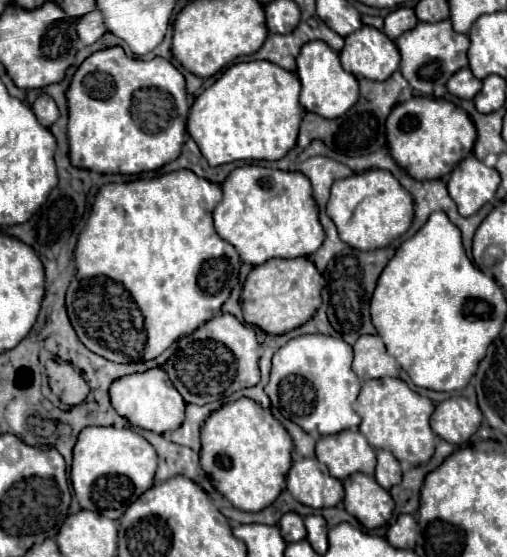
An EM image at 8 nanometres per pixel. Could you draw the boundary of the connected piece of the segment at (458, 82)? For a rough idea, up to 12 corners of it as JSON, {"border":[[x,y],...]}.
{"border":[[460,69],[448,91],[460,99],[474,99],[482,81],[470,69]]}

